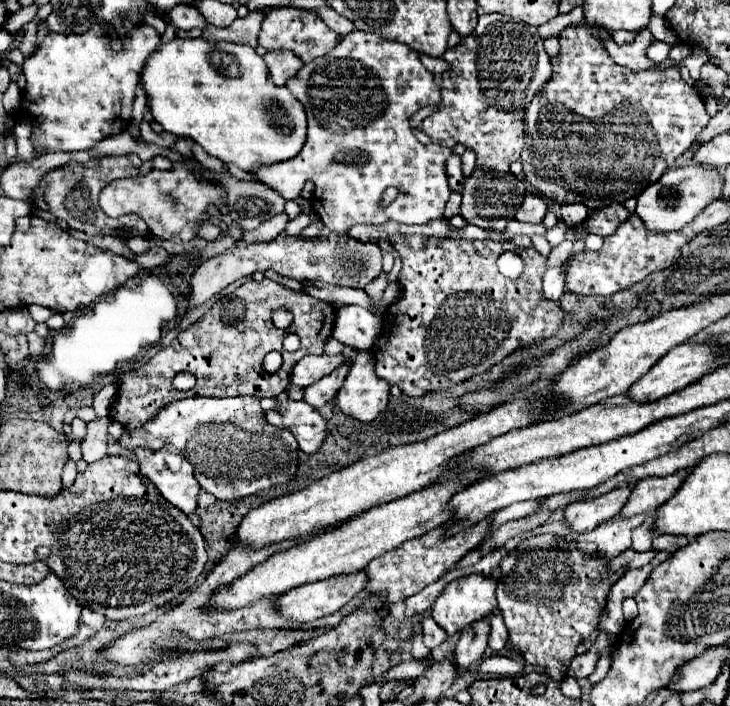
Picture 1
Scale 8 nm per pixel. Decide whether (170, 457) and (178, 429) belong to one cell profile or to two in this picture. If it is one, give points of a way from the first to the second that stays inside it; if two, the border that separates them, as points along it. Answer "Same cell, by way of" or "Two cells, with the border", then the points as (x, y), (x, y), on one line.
Two cells, with the border (134, 451), (137, 449), (158, 451), (169, 446), (178, 448), (181, 455), (184, 455), (186, 460), (194, 467), (194, 474), (201, 489)

